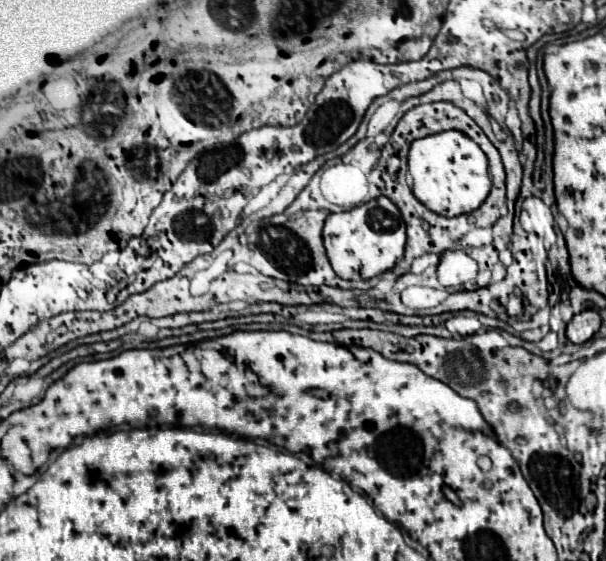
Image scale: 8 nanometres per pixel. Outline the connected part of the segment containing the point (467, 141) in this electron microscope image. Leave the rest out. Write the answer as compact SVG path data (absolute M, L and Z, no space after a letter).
M449 130L415 140L409 150L409 172L413 176L413 194L429 210L441 216L469 214L491 192L491 178L487 176L489 164L483 150L465 134Z

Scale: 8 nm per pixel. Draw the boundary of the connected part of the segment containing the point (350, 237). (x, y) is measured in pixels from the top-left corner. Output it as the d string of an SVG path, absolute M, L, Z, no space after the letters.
M379 196L361 206L355 206L353 210L331 214L323 228L323 240L329 262L339 278L369 280L373 276L393 270L393 266L403 258L403 246L407 236L405 222L397 206L389 198Z

